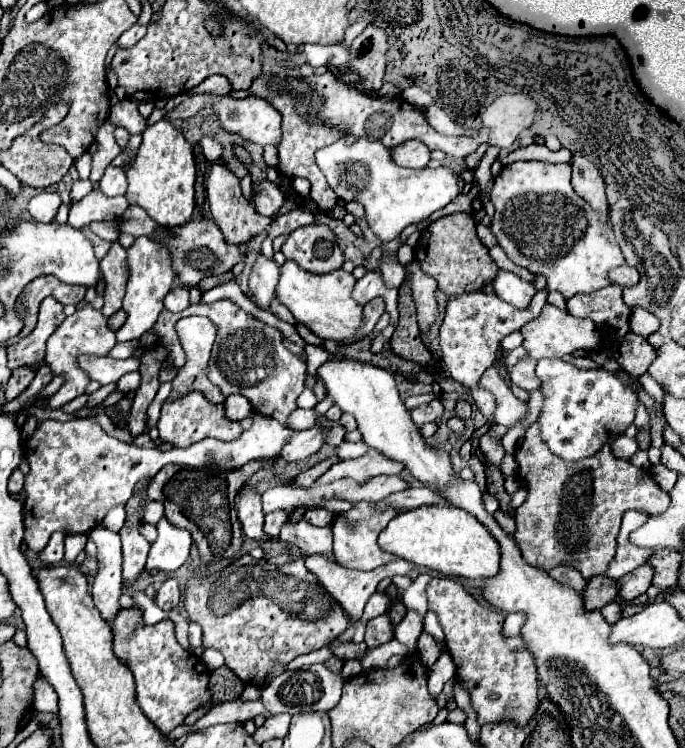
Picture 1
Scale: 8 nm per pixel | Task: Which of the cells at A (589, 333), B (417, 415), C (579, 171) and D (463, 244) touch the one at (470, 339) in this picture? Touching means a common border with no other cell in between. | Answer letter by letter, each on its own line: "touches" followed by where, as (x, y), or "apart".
A: touches (535, 318)
B: apart
C: apart
D: touches (465, 292)

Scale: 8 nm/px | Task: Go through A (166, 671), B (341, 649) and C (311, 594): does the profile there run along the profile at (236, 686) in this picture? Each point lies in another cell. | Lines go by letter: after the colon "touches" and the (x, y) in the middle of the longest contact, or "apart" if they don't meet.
A: touches (210, 691)
B: apart
C: touches (235, 674)

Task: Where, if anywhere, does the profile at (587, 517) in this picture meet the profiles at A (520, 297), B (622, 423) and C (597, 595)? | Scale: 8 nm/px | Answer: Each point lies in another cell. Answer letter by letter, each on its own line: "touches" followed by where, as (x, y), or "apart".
A: apart
B: touches (559, 455)
C: touches (596, 575)

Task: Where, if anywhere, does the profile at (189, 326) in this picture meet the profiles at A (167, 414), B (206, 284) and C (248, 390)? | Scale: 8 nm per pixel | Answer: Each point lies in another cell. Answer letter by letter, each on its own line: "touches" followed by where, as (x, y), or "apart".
A: touches (200, 392)
B: apart
C: touches (210, 351)

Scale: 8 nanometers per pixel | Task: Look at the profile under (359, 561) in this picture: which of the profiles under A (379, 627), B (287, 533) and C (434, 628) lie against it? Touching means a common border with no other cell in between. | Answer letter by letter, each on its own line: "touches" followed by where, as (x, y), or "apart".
A: apart
B: touches (332, 542)
C: apart

